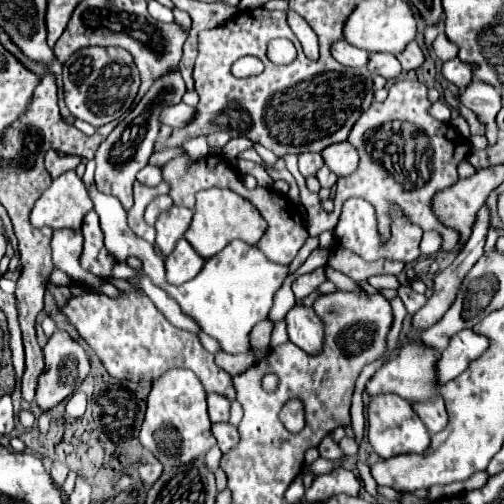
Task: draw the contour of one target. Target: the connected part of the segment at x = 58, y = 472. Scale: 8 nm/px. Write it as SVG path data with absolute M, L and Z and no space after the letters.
M60 462L52 464L52 480L54 480L54 484L56 484L58 488L62 488L66 476L68 476L68 468L66 468L64 464L60 464Z

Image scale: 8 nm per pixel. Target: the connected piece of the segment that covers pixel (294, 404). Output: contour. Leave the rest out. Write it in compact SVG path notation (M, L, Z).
M297 398L290 399L280 411L279 418L288 431L292 433L300 432L305 426L302 402Z

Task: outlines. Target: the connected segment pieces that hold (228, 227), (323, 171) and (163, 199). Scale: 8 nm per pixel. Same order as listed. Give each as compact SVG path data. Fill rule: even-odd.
M210 188L210 190L202 190L196 194L194 218L188 226L188 230L184 232L184 238L192 244L192 248L202 258L210 258L210 256L218 254L224 246L228 246L232 240L256 244L258 238L264 234L264 228L266 228L264 218L258 214L258 210L254 210L254 206L250 206L248 200L234 194L232 190Z
M322 166L322 168L318 170L316 178L318 178L318 182L320 182L320 186L322 186L322 188L332 188L332 184L338 180L338 176L336 176L336 174L332 174L326 166Z
M156 196L156 198L146 206L146 212L144 212L146 224L154 226L156 216L158 216L162 210L168 210L170 206L172 206L172 198L170 198L170 196Z

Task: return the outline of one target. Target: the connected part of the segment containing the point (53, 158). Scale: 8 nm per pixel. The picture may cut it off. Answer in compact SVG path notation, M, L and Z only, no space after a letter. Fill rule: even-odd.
M50 148L50 150L46 152L46 168L48 168L48 172L50 172L54 178L58 178L60 174L64 174L64 172L68 172L68 170L74 170L74 166L78 166L80 160L82 160L82 158L80 158L80 156L74 156L74 154L60 156L58 150L54 150L54 148Z

